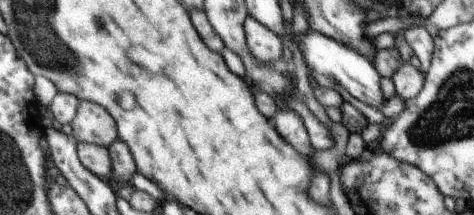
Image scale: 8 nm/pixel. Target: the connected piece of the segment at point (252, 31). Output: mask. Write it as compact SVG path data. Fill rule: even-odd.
M252 16L244 19L244 40L249 53L261 64L281 59L281 40Z

